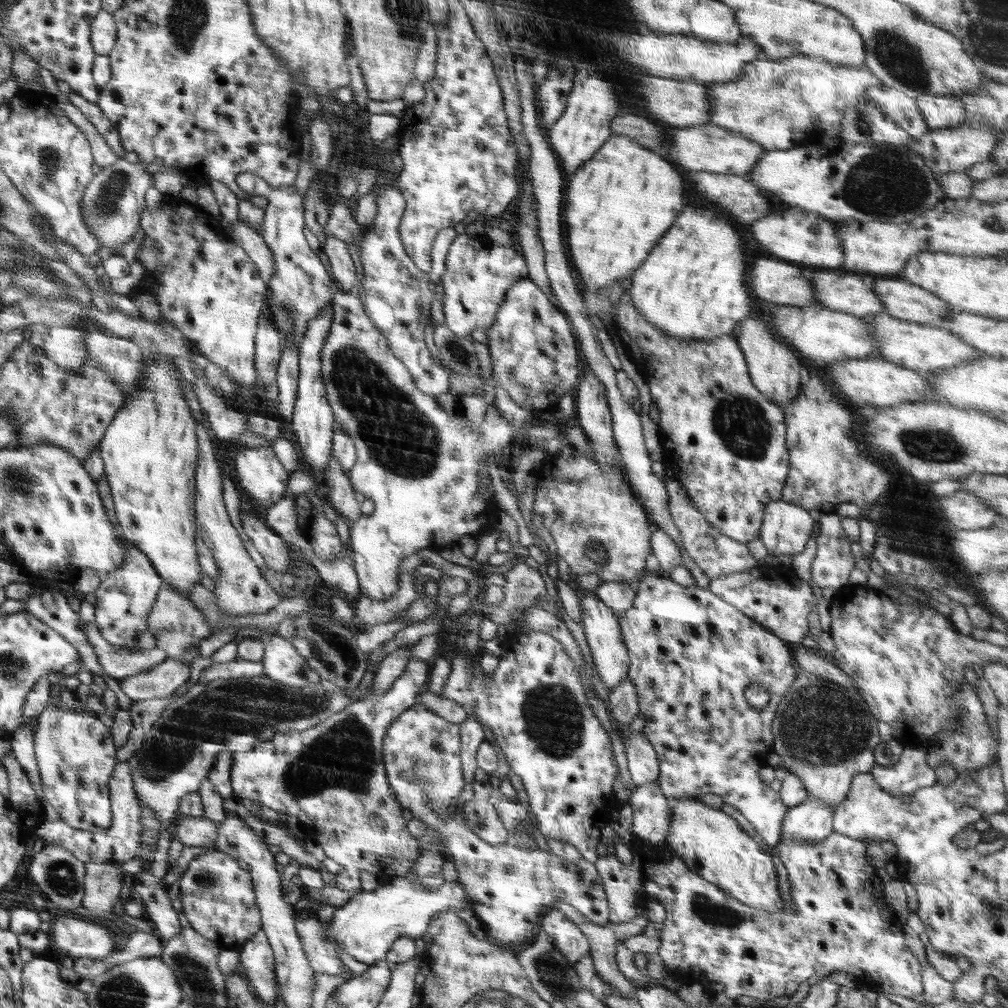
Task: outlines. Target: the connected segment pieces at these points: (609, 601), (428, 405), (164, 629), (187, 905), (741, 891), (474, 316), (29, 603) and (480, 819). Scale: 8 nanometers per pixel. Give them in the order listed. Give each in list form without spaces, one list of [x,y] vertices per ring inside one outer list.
[[[606,581],[596,588],[596,597],[600,598],[608,609],[612,609],[620,616],[632,606],[636,592],[638,592],[636,581],[632,583]]]
[[[334,291],[333,297],[333,312],[334,321],[330,326],[330,332],[326,336],[326,342],[322,346],[322,375],[324,380],[324,387],[326,388],[326,395],[328,397],[328,403],[334,411],[335,426],[340,425],[352,441],[356,445],[356,460],[354,466],[348,470],[348,479],[352,483],[352,488],[358,490],[365,497],[368,497],[374,501],[374,510],[372,514],[364,514],[358,520],[352,522],[350,528],[351,532],[351,550],[354,551],[354,570],[358,575],[358,581],[360,581],[360,592],[370,599],[376,599],[376,601],[390,600],[392,595],[398,590],[398,583],[400,578],[400,561],[404,561],[404,557],[408,557],[412,554],[418,554],[418,549],[422,547],[431,547],[432,549],[439,549],[446,546],[446,544],[453,543],[459,545],[462,538],[470,536],[470,534],[476,535],[481,533],[484,535],[486,532],[491,532],[498,524],[498,512],[500,508],[494,506],[492,502],[486,501],[486,497],[482,497],[480,489],[478,489],[478,470],[486,467],[486,460],[496,457],[498,452],[501,452],[503,446],[510,446],[512,443],[512,425],[510,421],[502,414],[503,406],[494,405],[494,403],[488,403],[486,409],[484,409],[484,419],[480,423],[480,431],[474,431],[467,420],[463,418],[463,415],[457,417],[448,415],[438,403],[438,400],[432,395],[422,393],[420,389],[415,386],[415,381],[412,379],[410,372],[407,370],[404,363],[392,354],[390,351],[390,345],[388,345],[388,339],[382,334],[382,331],[374,325],[372,320],[364,313],[363,303],[360,301],[358,292],[344,293]]]
[[[164,586],[158,595],[156,595],[156,602],[152,606],[152,612],[148,613],[148,625],[146,625],[146,632],[152,632],[156,636],[156,648],[166,652],[166,658],[174,658],[174,660],[183,660],[184,652],[188,648],[200,648],[199,640],[210,638],[214,634],[212,625],[206,621],[204,613],[196,608],[186,596],[178,594]]]
[[[221,851],[194,858],[180,878],[182,910],[198,934],[216,942],[221,950],[240,948],[261,929],[261,914],[250,872],[239,867],[236,859]]]
[[[684,796],[670,800],[672,813],[666,835],[666,846],[691,871],[704,880],[719,886],[724,892],[742,903],[770,914],[784,911],[778,876],[768,855],[740,826],[722,809],[704,805],[697,796]]]
[[[459,234],[450,246],[441,277],[445,322],[450,332],[454,336],[466,337],[478,328],[486,331],[496,321],[507,290],[528,276],[525,259],[517,247],[494,246],[485,235],[470,238]]]
[[[44,591],[42,594],[36,594],[28,597],[26,600],[26,612],[35,615],[40,621],[47,623],[48,626],[52,627],[55,631],[59,631],[65,639],[76,647],[79,651],[80,658],[82,658],[82,668],[90,670],[92,673],[97,673],[101,676],[107,684],[107,688],[115,692],[118,700],[118,707],[130,712],[132,702],[130,698],[120,690],[119,680],[108,676],[108,674],[102,672],[101,667],[98,664],[98,657],[94,653],[94,647],[90,646],[88,639],[86,639],[86,633],[80,629],[79,615],[77,612],[76,604],[71,599],[62,595],[62,592],[56,591]]]
[[[477,767],[474,772],[474,800],[465,802],[462,809],[464,826],[470,828],[478,838],[488,844],[499,845],[510,840],[508,831],[496,811],[496,807],[489,802],[492,791],[489,774]]]

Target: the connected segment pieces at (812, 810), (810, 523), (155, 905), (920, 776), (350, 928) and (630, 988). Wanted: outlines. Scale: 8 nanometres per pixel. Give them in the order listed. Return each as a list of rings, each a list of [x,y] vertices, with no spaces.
[[[806,798],[801,804],[792,806],[782,822],[780,839],[804,839],[820,841],[833,831],[835,806],[824,800]]]
[[[781,496],[766,505],[759,539],[766,545],[768,554],[797,555],[816,532],[816,523],[809,512]]]
[[[141,872],[134,876],[133,889],[140,895],[146,908],[145,917],[152,923],[158,937],[166,940],[180,935],[179,913],[172,907],[164,879],[150,872]]]
[[[924,746],[904,747],[893,765],[880,766],[876,763],[869,773],[884,793],[894,797],[911,796],[920,789],[937,784],[935,770],[927,764]]]
[[[394,877],[392,882],[379,886],[375,891],[362,891],[351,897],[343,906],[336,907],[328,925],[322,924],[324,937],[334,946],[342,948],[352,958],[372,964],[386,958],[390,947],[400,937],[422,937],[432,916],[438,912],[455,913],[470,908],[470,897],[464,885],[458,881],[446,881],[438,887],[414,884],[405,877]]]
[[[556,900],[553,906],[555,910],[565,914],[566,918],[569,918],[572,920],[572,922],[575,922],[580,927],[580,930],[583,932],[583,935],[589,942],[590,954],[592,955],[597,976],[602,978],[606,984],[612,984],[612,990],[620,992],[620,994],[622,994],[621,996],[630,997],[630,994],[633,994],[633,992],[636,990],[636,986],[634,986],[632,981],[628,980],[628,978],[626,978],[622,972],[620,972],[618,965],[616,965],[616,941],[618,941],[618,939],[626,939],[630,938],[630,936],[643,933],[644,928],[648,926],[649,921],[645,913],[642,911],[638,916],[634,917],[634,920],[625,923],[614,924],[608,922],[605,925],[598,925],[594,924],[594,922],[590,922],[588,918],[582,914],[582,912],[578,912],[578,910],[576,910],[575,907],[570,906],[566,900]]]

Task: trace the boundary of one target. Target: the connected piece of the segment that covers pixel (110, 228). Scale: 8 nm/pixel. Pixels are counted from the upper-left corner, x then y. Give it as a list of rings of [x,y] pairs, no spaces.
[[[119,158],[114,164],[102,168],[96,178],[92,178],[80,200],[80,214],[83,214],[84,223],[97,236],[101,247],[113,247],[116,255],[120,255],[122,245],[134,237],[140,224],[140,215],[146,210],[146,190],[153,186],[153,175],[146,172],[146,169],[151,169],[151,165],[142,161],[130,163]]]

